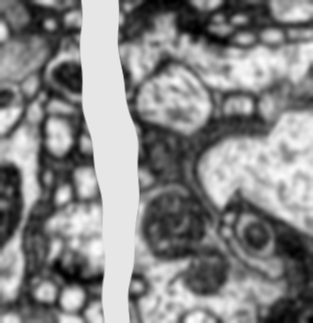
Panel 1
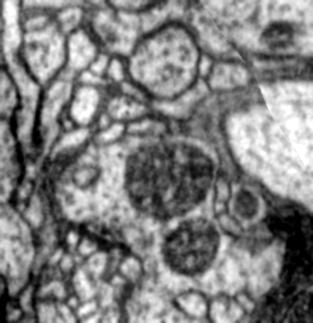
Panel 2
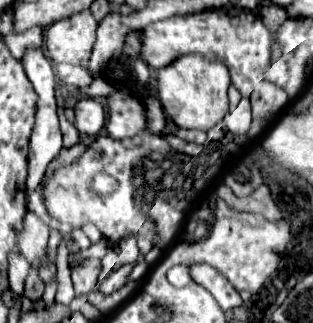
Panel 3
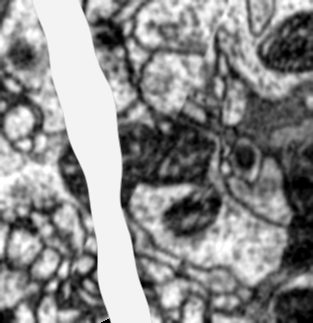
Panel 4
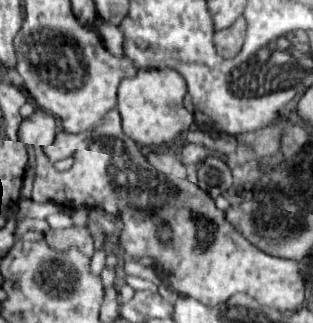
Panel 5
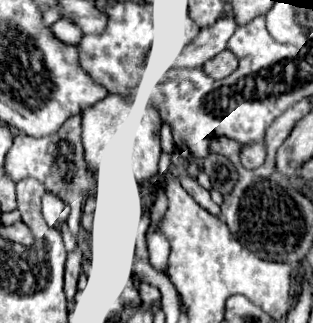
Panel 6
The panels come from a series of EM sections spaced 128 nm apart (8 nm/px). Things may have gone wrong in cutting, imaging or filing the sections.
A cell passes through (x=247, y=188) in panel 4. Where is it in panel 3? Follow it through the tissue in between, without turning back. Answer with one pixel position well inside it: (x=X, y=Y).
(x=261, y=203)

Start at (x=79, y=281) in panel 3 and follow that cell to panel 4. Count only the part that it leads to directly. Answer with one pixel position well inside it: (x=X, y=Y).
(x=24, y=246)

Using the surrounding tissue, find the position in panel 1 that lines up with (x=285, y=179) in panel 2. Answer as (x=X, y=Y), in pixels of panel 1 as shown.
(x=293, y=202)

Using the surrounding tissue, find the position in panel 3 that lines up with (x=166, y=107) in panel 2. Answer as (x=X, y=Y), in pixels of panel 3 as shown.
(x=194, y=128)

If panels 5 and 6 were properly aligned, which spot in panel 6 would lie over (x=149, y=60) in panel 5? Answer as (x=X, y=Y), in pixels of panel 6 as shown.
(x=121, y=76)

